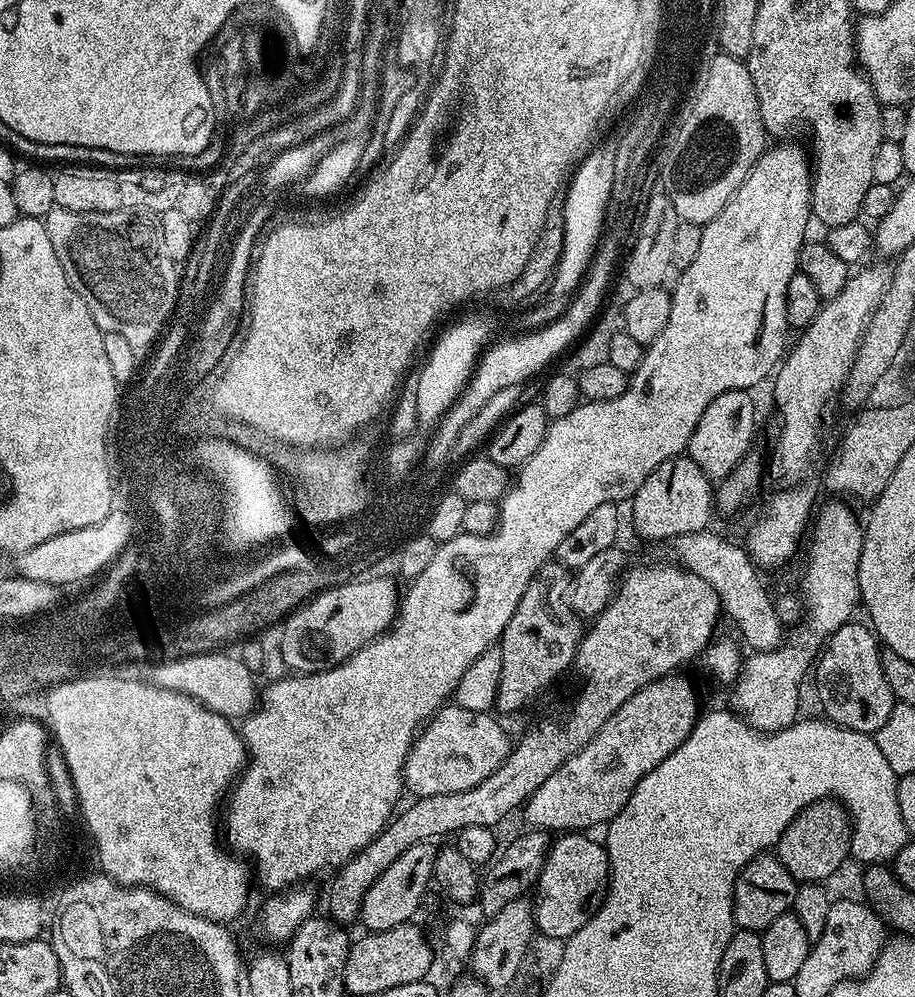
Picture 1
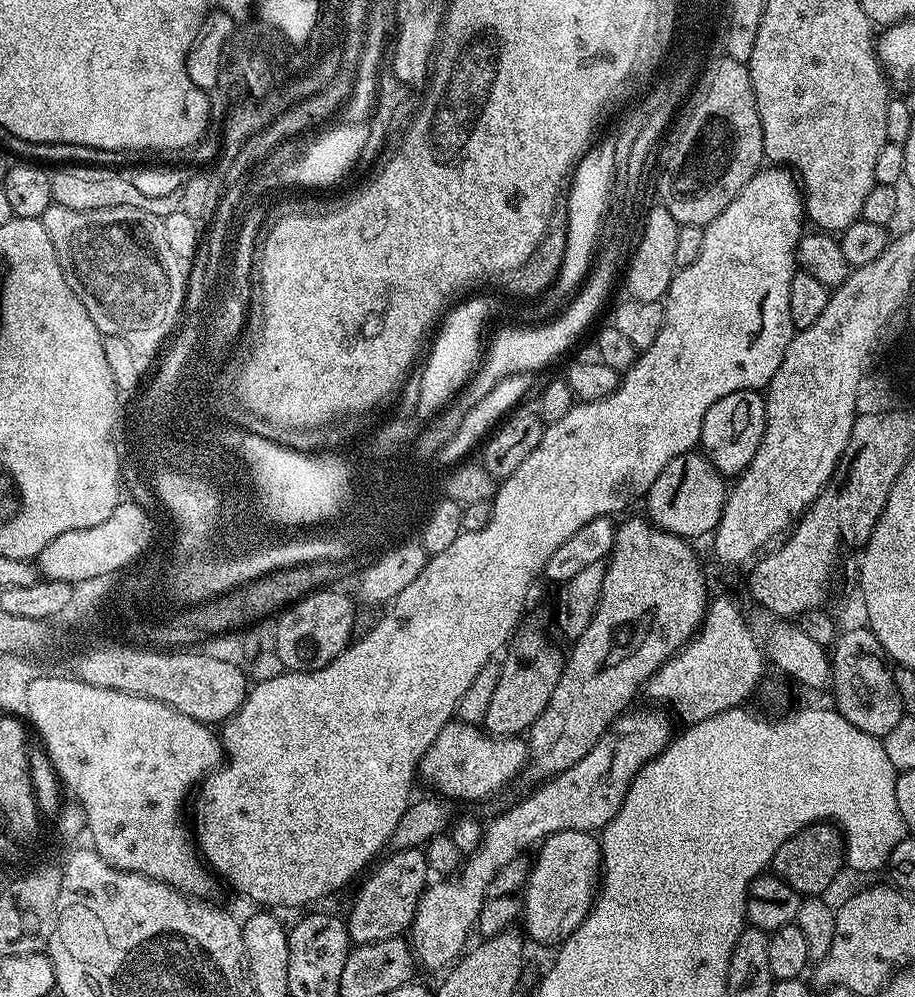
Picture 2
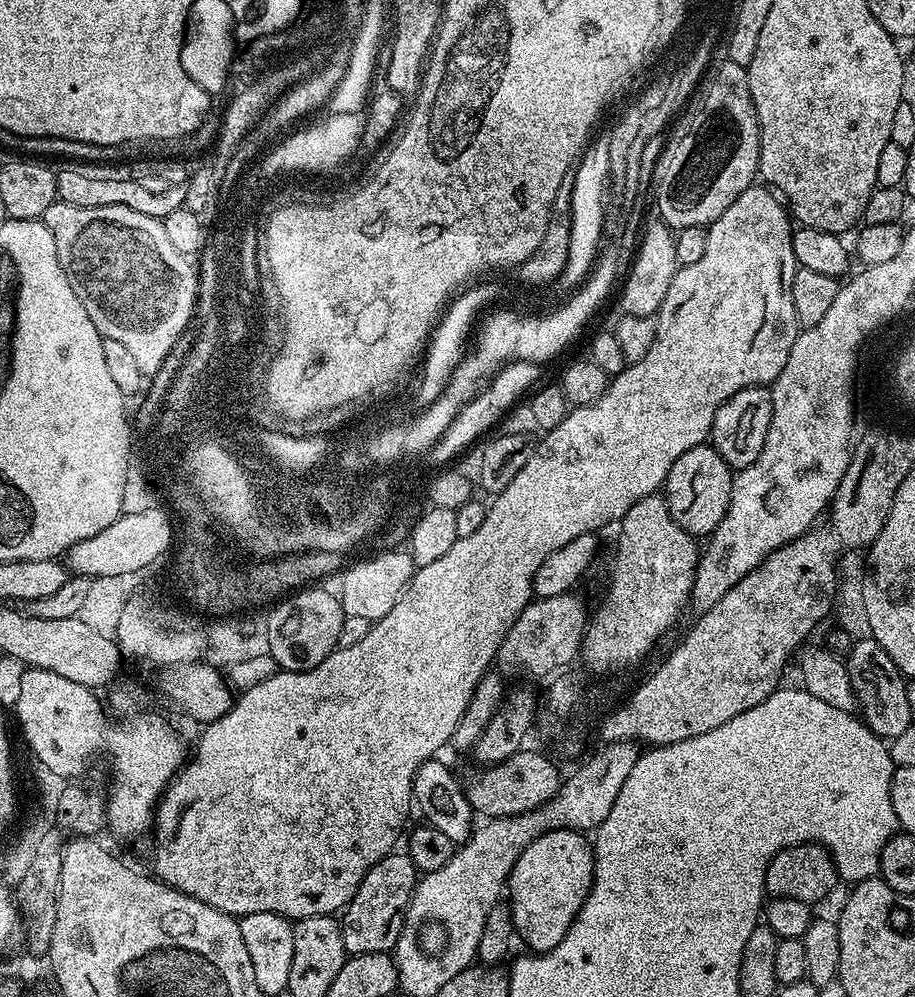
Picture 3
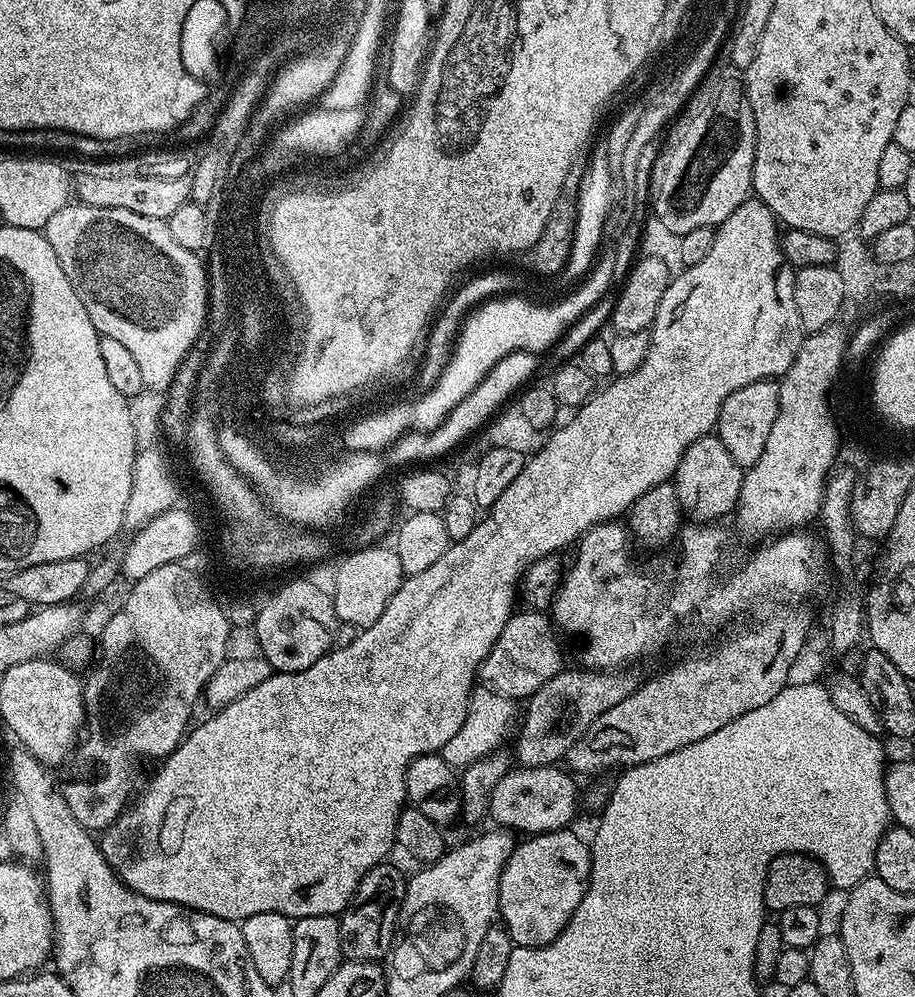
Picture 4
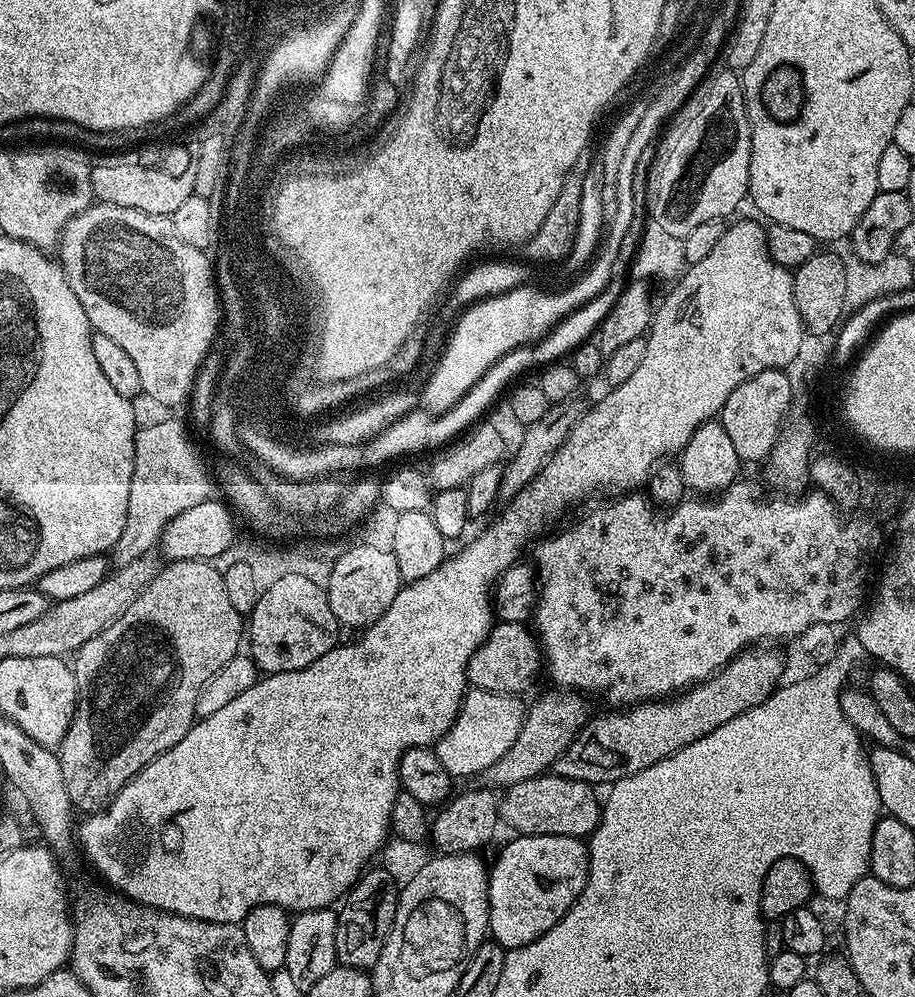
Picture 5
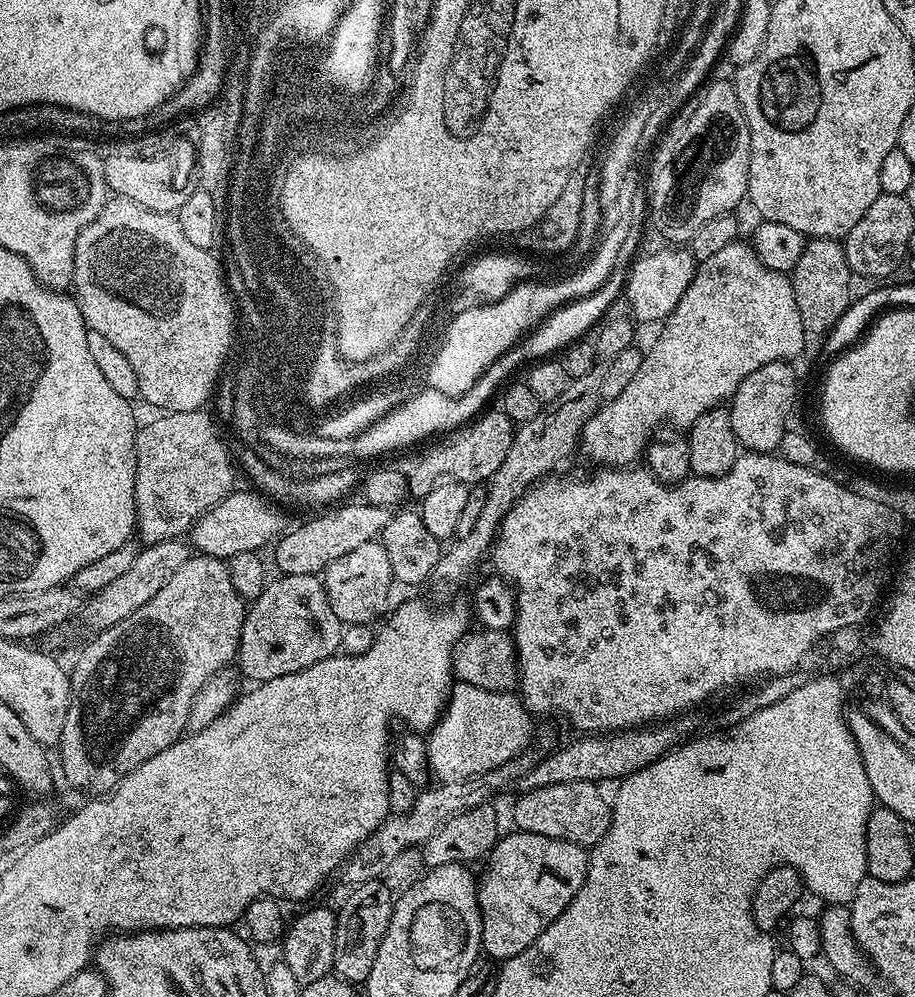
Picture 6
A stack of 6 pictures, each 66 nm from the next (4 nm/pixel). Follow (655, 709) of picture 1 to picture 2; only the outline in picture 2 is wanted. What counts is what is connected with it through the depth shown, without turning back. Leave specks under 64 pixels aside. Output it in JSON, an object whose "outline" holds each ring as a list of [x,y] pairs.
{"outline":[[[625,712],[605,730],[594,750],[590,750],[582,762],[533,787],[536,789],[525,800],[518,801],[501,816],[487,821],[478,850],[471,852],[463,861],[458,875],[453,874],[436,882],[440,884],[429,883],[420,895],[410,929],[415,963],[419,967],[421,964],[424,968],[444,970],[460,959],[469,947],[468,935],[473,935],[490,882],[494,882],[494,876],[502,870],[502,866],[519,859],[528,847],[531,849],[562,830],[595,833],[607,826],[614,814],[618,814],[626,798],[626,790],[638,770],[668,747],[674,735],[673,721],[669,720],[651,716],[648,712]]]}

